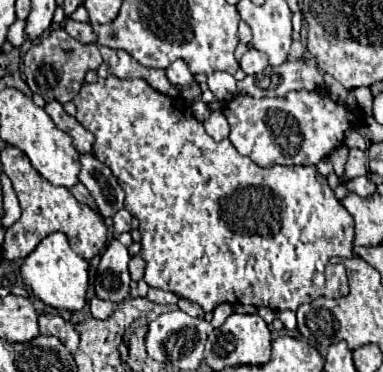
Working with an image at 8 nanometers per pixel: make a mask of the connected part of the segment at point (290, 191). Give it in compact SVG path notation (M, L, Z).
M109 75L107 79L99 79L97 83L85 83L77 97L73 99L77 105L77 115L75 119L95 135L93 143L93 155L105 163L113 175L117 177L119 185L125 189L125 209L139 219L139 229L141 229L141 257L145 259L145 281L149 287L171 291L177 297L185 297L189 301L195 301L201 305L201 309L213 311L219 303L231 303L231 305L255 305L255 307L271 307L271 309L291 309L297 311L299 305L311 303L319 297L327 299L337 299L349 293L347 285L347 273L343 263L333 263L333 257L339 259L349 259L353 257L353 217L349 211L343 207L343 203L335 197L333 189L329 187L327 179L317 171L315 165L307 167L283 167L275 165L269 169L263 169L255 165L249 157L241 155L229 139L215 143L203 125L193 117L191 107L181 99L181 97L167 97L163 93L157 93L149 87L147 81L143 79L117 79L115 75Z

